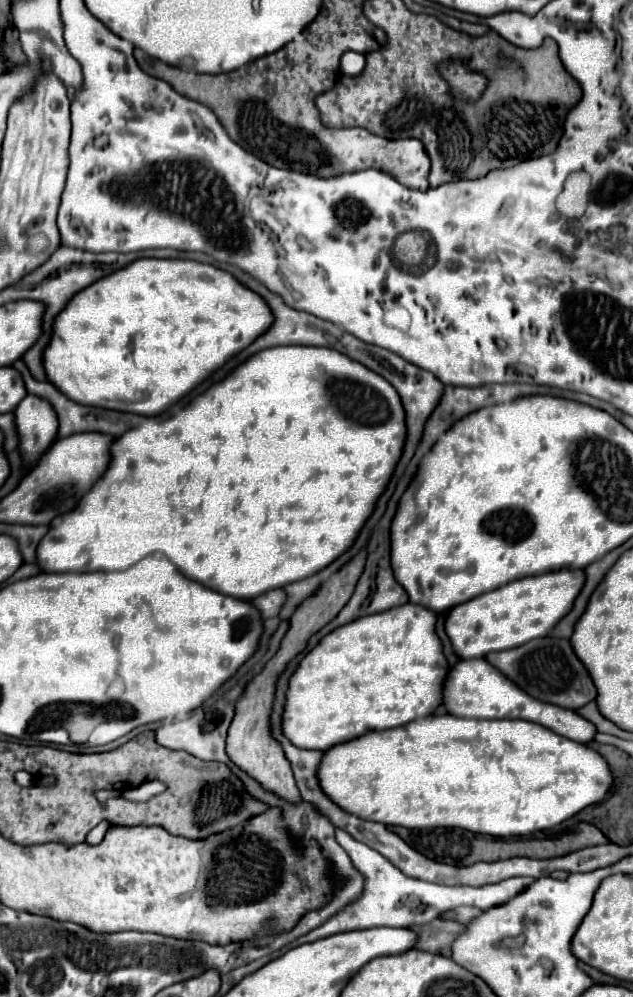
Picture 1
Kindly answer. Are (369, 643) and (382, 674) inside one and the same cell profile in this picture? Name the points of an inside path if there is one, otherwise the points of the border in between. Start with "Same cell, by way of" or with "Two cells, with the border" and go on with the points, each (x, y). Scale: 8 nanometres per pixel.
Same cell, by way of (380, 651)

